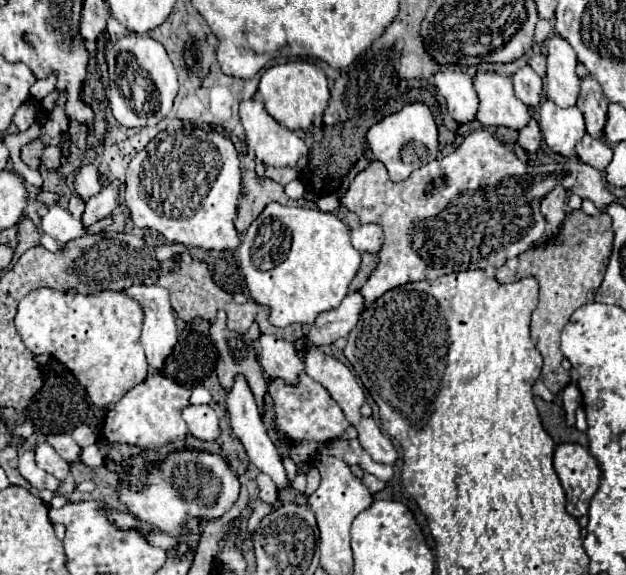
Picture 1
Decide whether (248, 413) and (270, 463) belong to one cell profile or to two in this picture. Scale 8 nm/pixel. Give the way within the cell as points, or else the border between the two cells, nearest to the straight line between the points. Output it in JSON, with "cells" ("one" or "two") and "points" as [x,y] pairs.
{"cells":"one","points":[[259,450]]}

